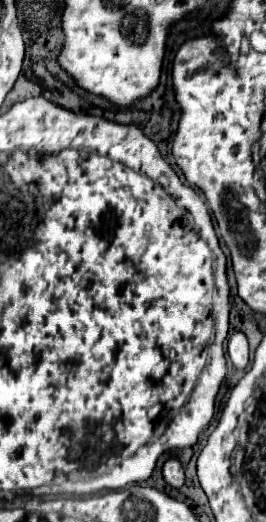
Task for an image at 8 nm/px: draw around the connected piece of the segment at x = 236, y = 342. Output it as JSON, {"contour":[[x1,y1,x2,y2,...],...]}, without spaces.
{"contour":[[236,330,228,338,228,356,236,368,246,368,246,364,248,364,248,340,246,340,244,332]]}

